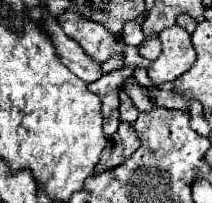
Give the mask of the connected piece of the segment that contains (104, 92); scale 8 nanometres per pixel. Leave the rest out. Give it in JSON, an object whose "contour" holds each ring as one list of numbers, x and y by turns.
{"contour":[[126,66,122,70,104,74,98,82,90,84,90,90,94,90,94,94,100,96,102,100,102,118,104,118,104,134,112,136,118,130,120,118,118,118,118,90,120,84,130,78,134,72,134,66]]}

